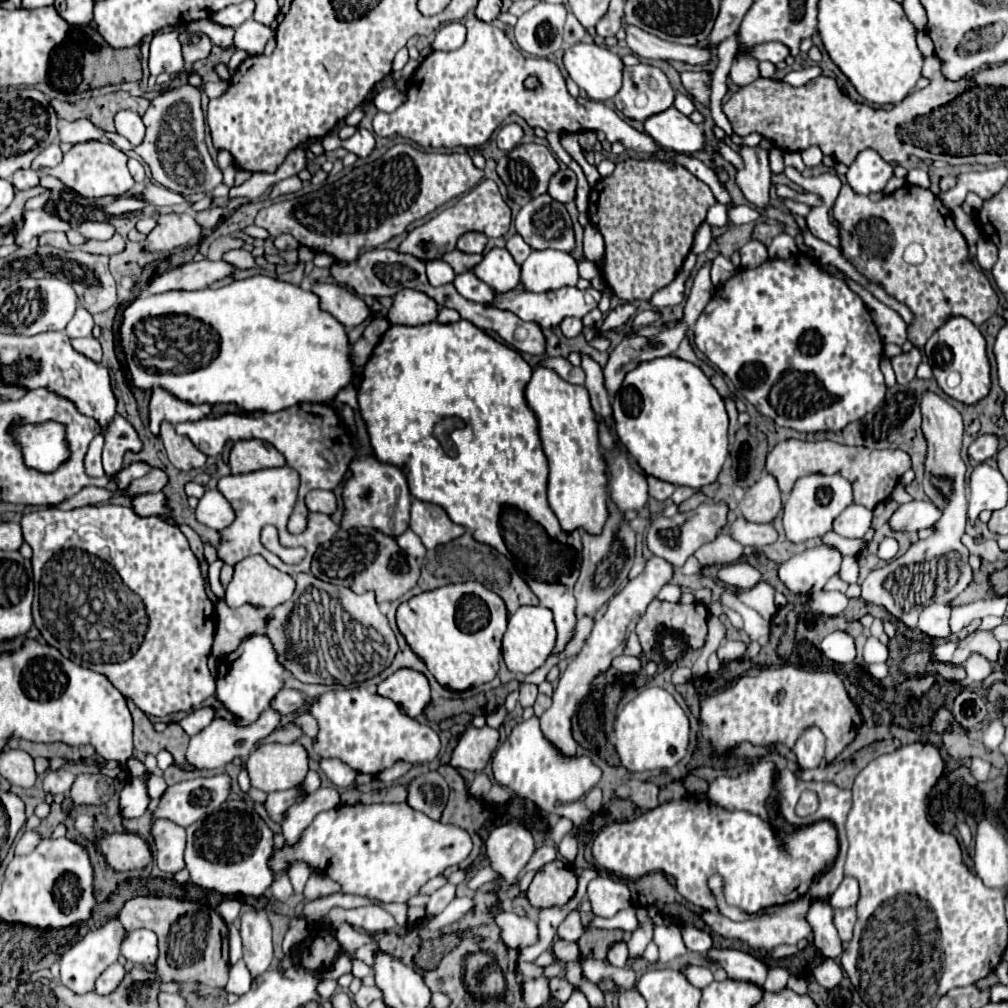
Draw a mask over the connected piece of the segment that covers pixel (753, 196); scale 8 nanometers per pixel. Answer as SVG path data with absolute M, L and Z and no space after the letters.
M741 145L741 157L745 161L745 169L737 171L735 175L735 183L737 187L743 191L743 195L757 207L765 209L769 207L769 187L771 187L771 167L769 167L769 153L771 153L773 147L769 149L761 149L761 147L747 147L747 145Z

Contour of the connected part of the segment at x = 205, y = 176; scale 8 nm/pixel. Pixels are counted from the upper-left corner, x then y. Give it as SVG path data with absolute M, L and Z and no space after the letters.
M183 85L155 97L143 115L147 135L133 151L149 165L153 179L163 187L181 195L211 193L223 179L221 169L215 167L205 145L205 117L201 111L201 95L195 87Z

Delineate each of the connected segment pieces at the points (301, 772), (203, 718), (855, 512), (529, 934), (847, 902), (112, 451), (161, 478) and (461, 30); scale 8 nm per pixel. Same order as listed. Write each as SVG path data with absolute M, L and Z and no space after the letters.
M263 743L247 759L251 785L269 793L299 785L307 771L307 751L299 743Z
M201 707L201 709L185 715L185 717L179 721L179 725L183 727L183 731L185 731L187 735L195 735L195 733L203 731L203 729L213 721L213 715L215 715L213 709Z
M857 503L849 505L833 523L833 531L843 537L863 537L871 529L873 511Z
M499 903L491 905L489 913L493 915L495 925L501 931L501 941L505 943L505 947L521 951L521 949L531 947L539 941L539 929L533 919L519 917L513 911L503 909Z
M845 877L843 883L837 887L837 891L829 897L829 905L833 905L835 909L855 907L859 897L861 897L861 893L859 893L859 883L857 883L853 877Z
M121 415L115 417L111 423L107 435L105 435L105 453L103 453L103 467L107 471L107 477L111 477L115 471L121 469L123 465L123 455L125 451L139 451L141 441L131 427L129 421L125 421Z
M157 469L157 471L153 471L153 473L149 473L149 475L145 475L143 479L139 479L139 481L133 481L131 483L131 487L129 487L129 491L115 491L115 493L123 493L123 495L135 495L135 493L143 493L143 491L161 491L165 485L169 483L169 477L167 477L167 473L165 471L161 471L161 469Z
M453 21L437 31L437 37L433 41L433 49L453 51L459 49L465 43L465 25L459 21Z

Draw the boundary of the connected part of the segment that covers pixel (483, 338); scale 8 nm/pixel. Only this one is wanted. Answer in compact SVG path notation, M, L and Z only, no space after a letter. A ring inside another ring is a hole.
M465 319L449 325L437 321L417 327L391 325L363 371L357 395L375 457L405 473L413 497L441 505L453 523L463 525L473 533L473 539L489 543L489 547L501 551L507 559L513 559L513 565L521 571L523 579L527 579L539 603L553 611L557 625L557 645L553 653L559 653L571 639L577 621L577 601L573 597L575 581L569 581L569 577L577 569L581 535L579 531L561 531L561 525L547 503L547 459L539 441L537 419L525 401L525 385L531 373L533 369L515 349L491 339L485 331ZM389 377L395 381L393 391L389 391L389 381L383 381ZM457 417L461 421L457 431L453 431L457 455L445 455L441 443L433 439L433 427L437 427L437 419Z

